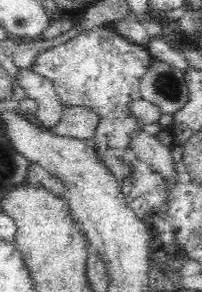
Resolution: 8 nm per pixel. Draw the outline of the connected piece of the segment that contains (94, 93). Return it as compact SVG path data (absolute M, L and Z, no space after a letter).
M102 24L87 32L81 31L65 43L40 52L32 65L36 74L52 82L65 108L85 107L96 113L97 126L93 138L97 156L120 183L135 169L124 163L122 158L124 151L129 148L130 135L141 127L128 105L141 98L140 77L151 69L153 60L150 55L146 46L134 44L114 28Z

